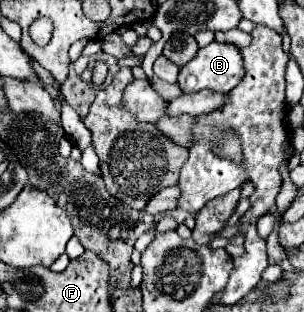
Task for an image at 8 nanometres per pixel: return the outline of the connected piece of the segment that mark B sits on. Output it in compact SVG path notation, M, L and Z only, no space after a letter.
M211 41L207 47L199 49L195 59L191 59L187 65L181 67L177 85L181 87L183 93L195 93L195 91L201 91L201 89L211 89L211 91L227 93L227 91L231 91L233 87L239 85L243 75L245 75L245 69L243 69L239 47L233 45L233 43Z

